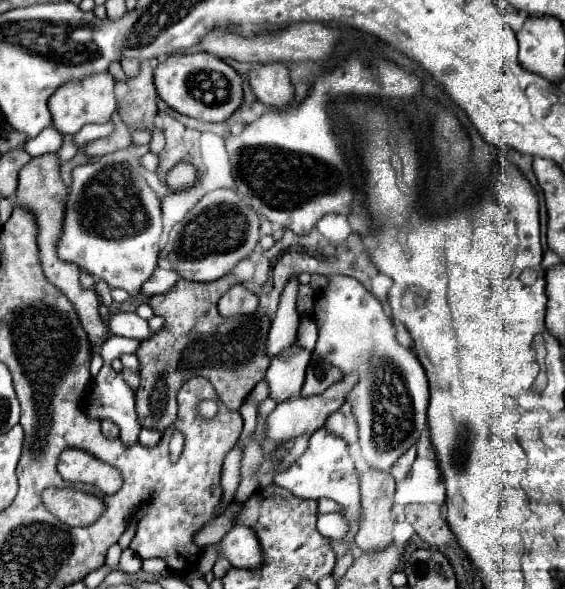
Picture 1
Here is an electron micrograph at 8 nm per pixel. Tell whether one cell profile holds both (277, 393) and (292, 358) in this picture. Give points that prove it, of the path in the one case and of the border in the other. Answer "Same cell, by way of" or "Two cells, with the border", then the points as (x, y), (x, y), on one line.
Same cell, by way of (280, 374)

